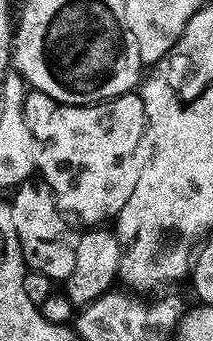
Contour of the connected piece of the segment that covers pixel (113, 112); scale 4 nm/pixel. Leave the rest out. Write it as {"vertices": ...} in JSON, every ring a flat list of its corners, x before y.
{"vertices":[[130,92,128,94,120,94,118,98,110,98,107,102,95,102,92,106,63,106,57,104,47,125,43,127,44,135,39,139,39,153,36,155,36,169,39,171,40,177,46,186,49,187,50,194,53,195,57,207,66,215,78,218,84,225,89,228,96,227,98,224,105,224,108,220,116,219,117,214,123,208,123,204,127,204,127,196,131,196,131,188,133,186,133,177,135,174,135,159,139,154,139,147,142,145,145,137,145,109,143,108,143,100,140,93]]}

